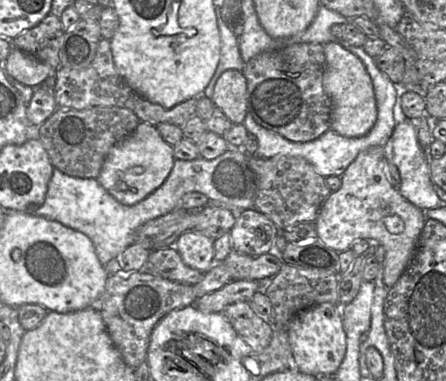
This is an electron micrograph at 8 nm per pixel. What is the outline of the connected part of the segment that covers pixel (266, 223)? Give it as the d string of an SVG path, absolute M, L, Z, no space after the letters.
M255 209L238 213L235 225L229 231L232 249L254 257L273 251L275 239L281 232L274 222Z

